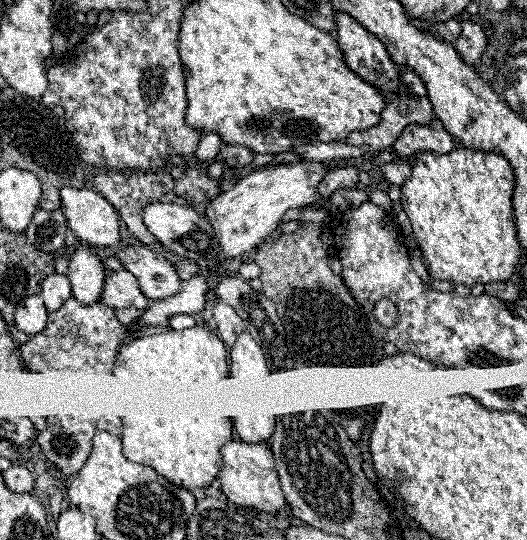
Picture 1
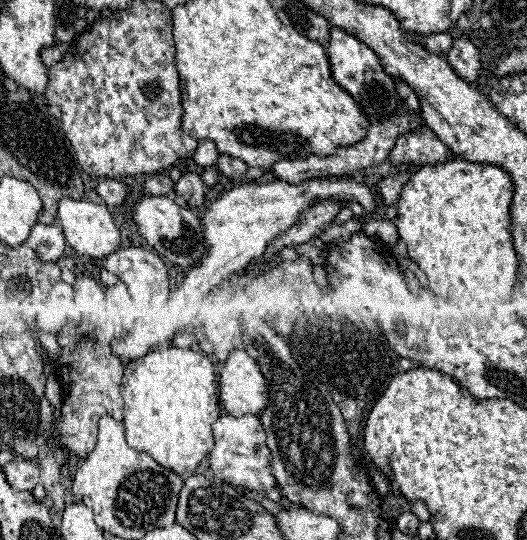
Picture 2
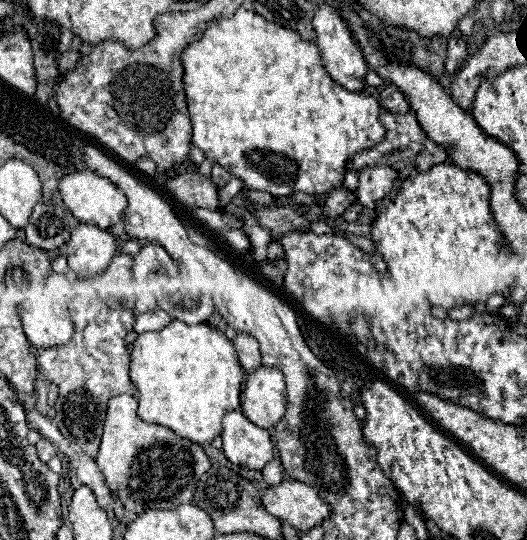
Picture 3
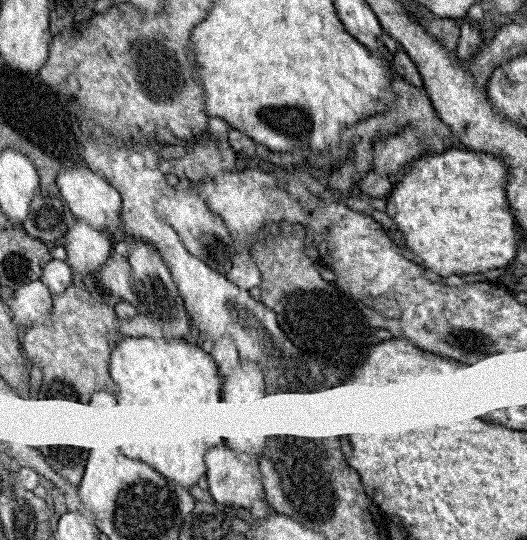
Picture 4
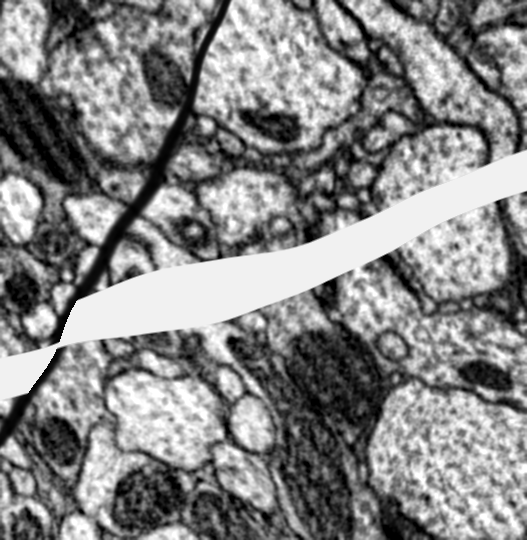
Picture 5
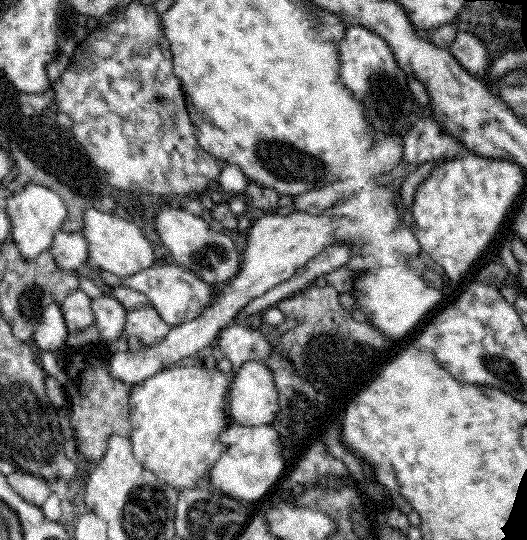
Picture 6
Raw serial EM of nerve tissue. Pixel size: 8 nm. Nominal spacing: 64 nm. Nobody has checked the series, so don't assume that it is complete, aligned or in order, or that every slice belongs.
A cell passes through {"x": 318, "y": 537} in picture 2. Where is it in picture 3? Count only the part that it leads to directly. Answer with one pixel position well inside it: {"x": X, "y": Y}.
{"x": 295, "y": 502}

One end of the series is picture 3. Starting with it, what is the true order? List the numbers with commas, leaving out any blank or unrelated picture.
3, 4, 5, 1, 2, 6

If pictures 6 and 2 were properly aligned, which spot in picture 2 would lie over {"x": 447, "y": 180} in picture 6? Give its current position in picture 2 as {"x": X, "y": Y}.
{"x": 437, "y": 180}

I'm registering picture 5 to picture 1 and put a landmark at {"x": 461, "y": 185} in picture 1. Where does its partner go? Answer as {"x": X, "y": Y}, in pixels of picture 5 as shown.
{"x": 437, "y": 162}

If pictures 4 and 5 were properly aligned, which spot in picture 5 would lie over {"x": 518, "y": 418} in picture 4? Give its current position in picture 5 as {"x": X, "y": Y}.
{"x": 523, "y": 399}

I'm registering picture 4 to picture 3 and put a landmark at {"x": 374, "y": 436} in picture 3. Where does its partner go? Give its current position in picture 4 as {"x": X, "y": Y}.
{"x": 357, "y": 464}

